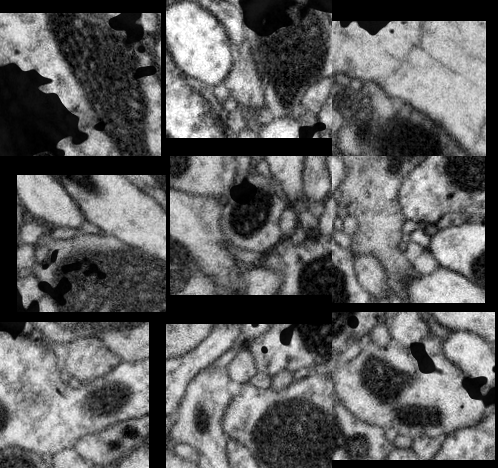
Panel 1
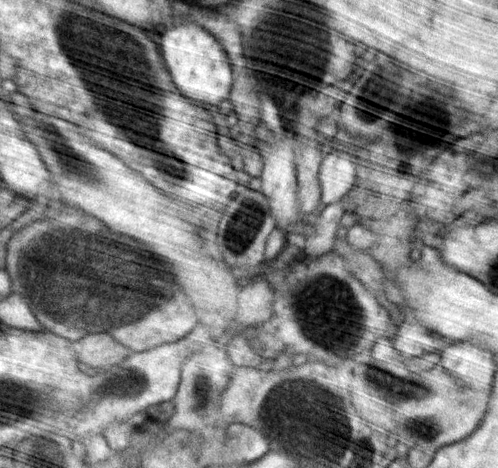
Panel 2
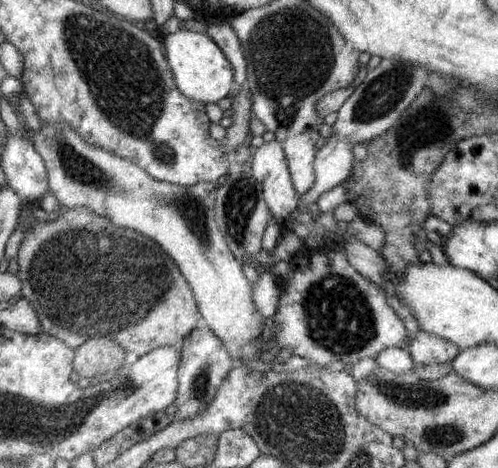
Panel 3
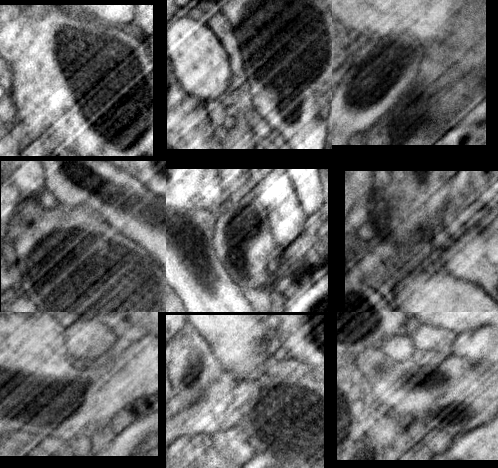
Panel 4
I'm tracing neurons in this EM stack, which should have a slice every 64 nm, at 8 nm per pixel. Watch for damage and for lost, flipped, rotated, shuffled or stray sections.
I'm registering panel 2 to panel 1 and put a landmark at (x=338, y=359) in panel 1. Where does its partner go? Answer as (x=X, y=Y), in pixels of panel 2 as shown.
(x=342, y=366)

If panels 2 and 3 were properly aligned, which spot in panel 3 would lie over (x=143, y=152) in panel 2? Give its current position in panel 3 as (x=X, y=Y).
(x=138, y=144)

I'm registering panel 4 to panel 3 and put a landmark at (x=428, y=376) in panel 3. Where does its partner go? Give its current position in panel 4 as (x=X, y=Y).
(x=427, y=361)

